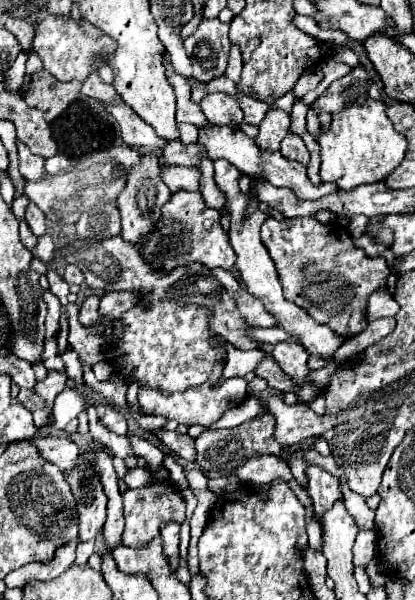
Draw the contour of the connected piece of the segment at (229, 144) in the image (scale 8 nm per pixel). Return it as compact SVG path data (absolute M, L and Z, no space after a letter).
M206 126L200 128L200 136L198 136L198 144L202 144L208 150L208 156L212 160L224 158L230 164L234 164L242 174L254 178L260 176L264 180L268 180L272 186L278 188L290 188L300 200L320 200L322 196L334 194L338 188L334 182L322 182L322 184L312 184L308 174L306 174L306 166L302 166L300 162L294 160L286 160L280 152L260 152L256 142L252 138L248 138L240 128L228 128L228 126Z

